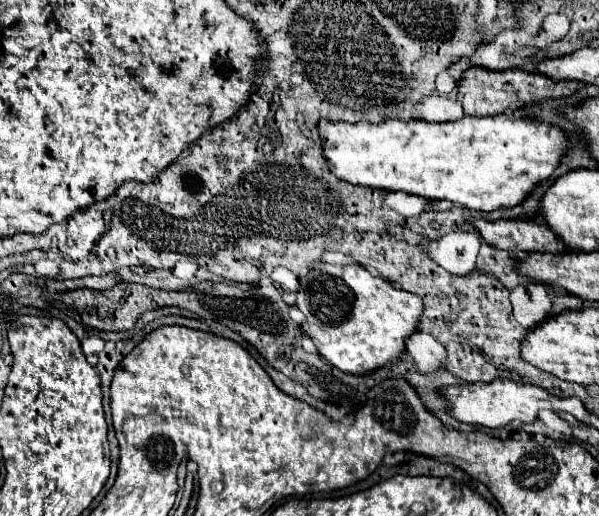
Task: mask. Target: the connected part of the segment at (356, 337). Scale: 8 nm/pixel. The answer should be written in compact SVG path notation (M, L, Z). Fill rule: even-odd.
M317 263L299 273L299 289L295 305L305 315L301 331L315 343L319 355L327 359L333 367L353 375L369 373L373 369L389 365L393 357L401 357L405 353L405 337L415 331L423 311L421 299L417 295L395 289L389 281L369 273L365 267L329 265L329 263Z

